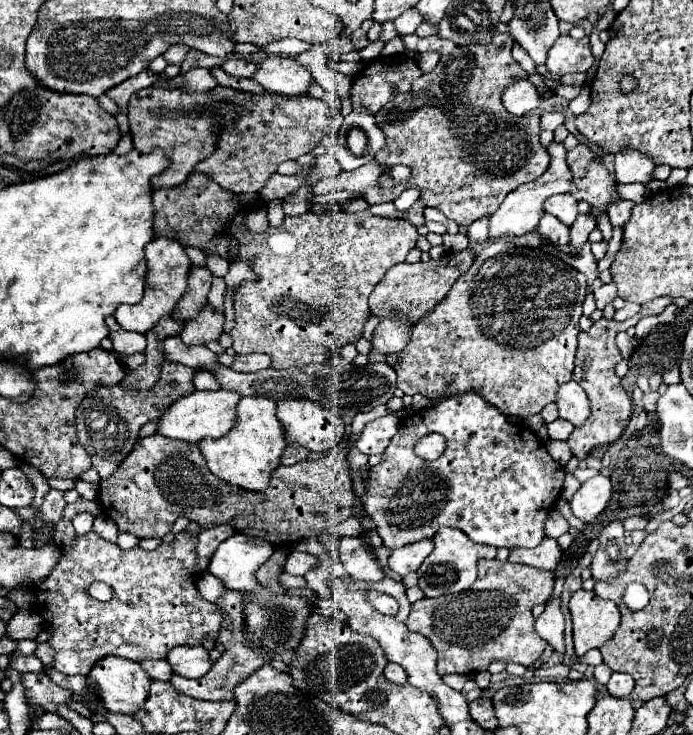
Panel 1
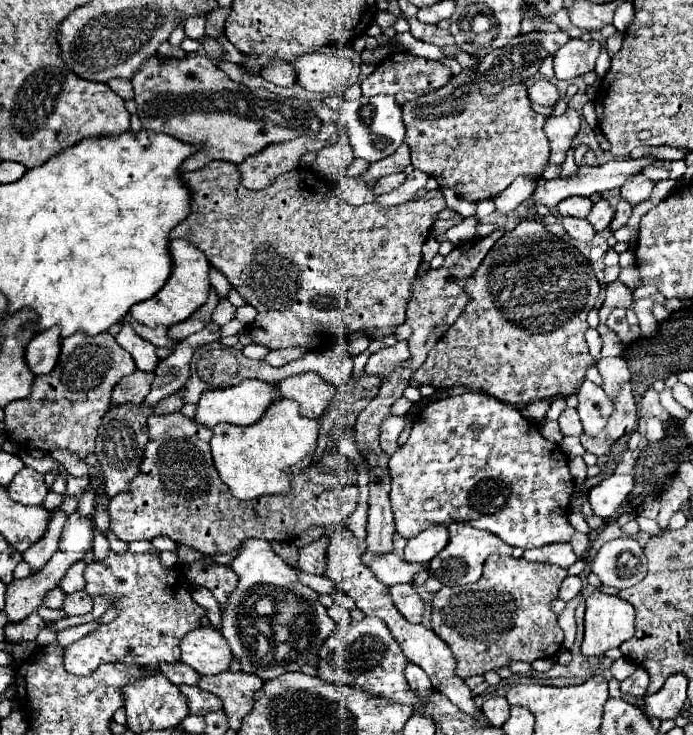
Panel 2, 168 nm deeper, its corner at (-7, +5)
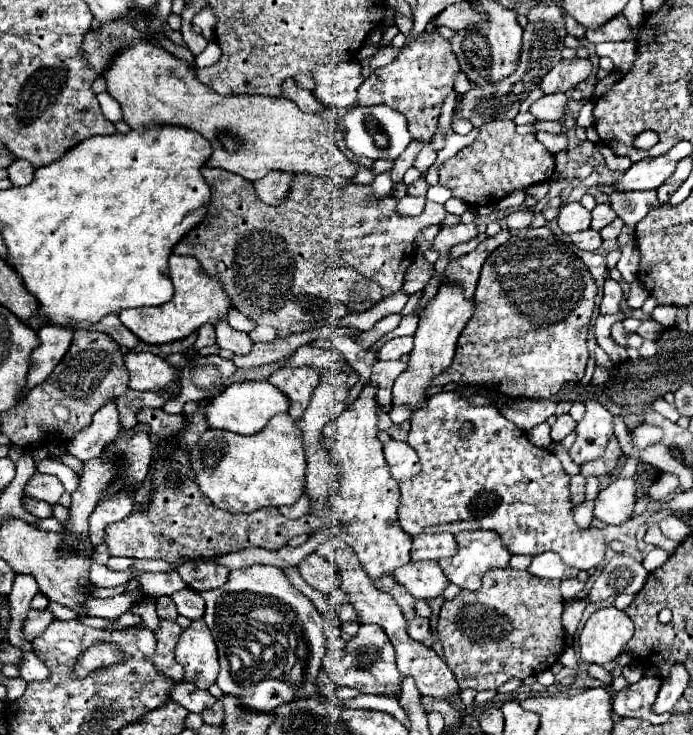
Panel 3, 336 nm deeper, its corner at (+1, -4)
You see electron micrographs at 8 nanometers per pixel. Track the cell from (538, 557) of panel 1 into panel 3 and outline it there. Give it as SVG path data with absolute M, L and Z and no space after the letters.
M544 552L540 556L534 556L528 572L532 572L532 576L538 576L538 578L566 580L566 578L576 578L580 570L568 566L556 552Z

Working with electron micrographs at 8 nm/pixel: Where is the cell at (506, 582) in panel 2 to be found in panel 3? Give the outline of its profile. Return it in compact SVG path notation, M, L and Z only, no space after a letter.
M512 568L486 572L480 590L476 592L462 590L454 600L446 600L438 616L436 632L444 644L444 660L448 668L454 672L458 688L496 690L510 678L524 680L526 676L550 670L554 662L560 660L560 654L564 652L566 646L562 610L564 610L564 598L560 594L560 580L536 578L526 570L512 570Z

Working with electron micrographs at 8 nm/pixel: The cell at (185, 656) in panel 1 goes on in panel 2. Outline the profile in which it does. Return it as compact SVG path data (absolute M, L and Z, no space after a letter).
M198 627L190 631L188 637L180 641L180 661L190 665L200 675L218 675L228 669L232 661L232 651L214 627Z

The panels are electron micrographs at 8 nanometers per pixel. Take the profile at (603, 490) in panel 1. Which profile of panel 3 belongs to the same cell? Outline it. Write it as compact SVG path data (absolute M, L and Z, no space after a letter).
M616 480L596 498L594 516L604 524L624 524L634 514L636 486L634 480Z

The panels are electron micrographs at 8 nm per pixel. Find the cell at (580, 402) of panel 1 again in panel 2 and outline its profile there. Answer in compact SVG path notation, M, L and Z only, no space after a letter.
M584 381L582 387L578 389L578 415L584 425L586 435L598 435L606 421L608 415L612 413L612 403L608 395L602 391L602 387L594 385L592 381Z

